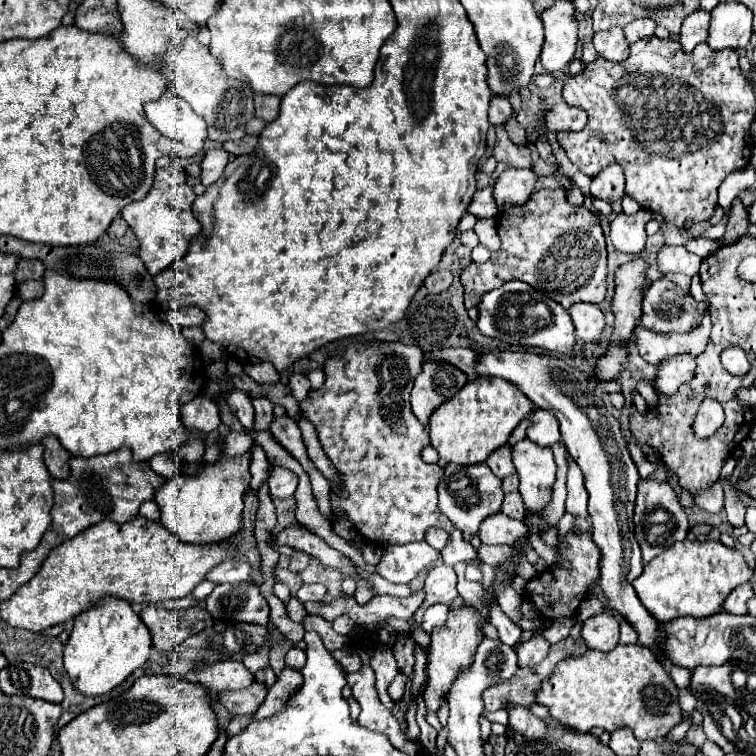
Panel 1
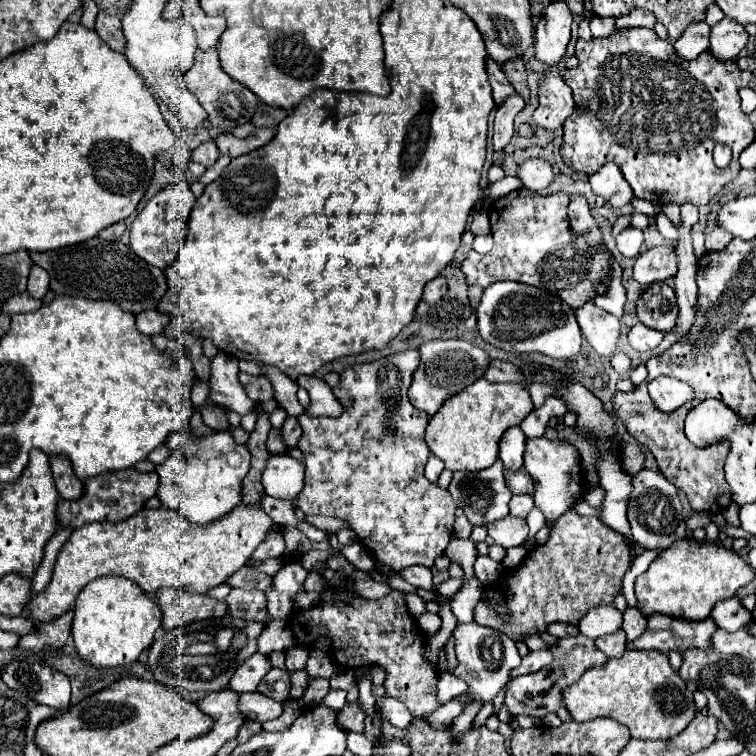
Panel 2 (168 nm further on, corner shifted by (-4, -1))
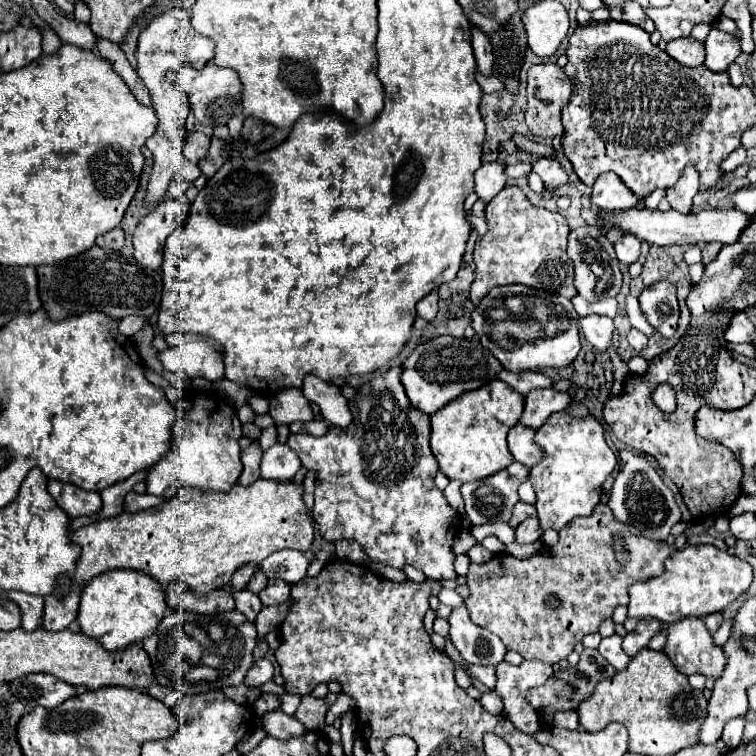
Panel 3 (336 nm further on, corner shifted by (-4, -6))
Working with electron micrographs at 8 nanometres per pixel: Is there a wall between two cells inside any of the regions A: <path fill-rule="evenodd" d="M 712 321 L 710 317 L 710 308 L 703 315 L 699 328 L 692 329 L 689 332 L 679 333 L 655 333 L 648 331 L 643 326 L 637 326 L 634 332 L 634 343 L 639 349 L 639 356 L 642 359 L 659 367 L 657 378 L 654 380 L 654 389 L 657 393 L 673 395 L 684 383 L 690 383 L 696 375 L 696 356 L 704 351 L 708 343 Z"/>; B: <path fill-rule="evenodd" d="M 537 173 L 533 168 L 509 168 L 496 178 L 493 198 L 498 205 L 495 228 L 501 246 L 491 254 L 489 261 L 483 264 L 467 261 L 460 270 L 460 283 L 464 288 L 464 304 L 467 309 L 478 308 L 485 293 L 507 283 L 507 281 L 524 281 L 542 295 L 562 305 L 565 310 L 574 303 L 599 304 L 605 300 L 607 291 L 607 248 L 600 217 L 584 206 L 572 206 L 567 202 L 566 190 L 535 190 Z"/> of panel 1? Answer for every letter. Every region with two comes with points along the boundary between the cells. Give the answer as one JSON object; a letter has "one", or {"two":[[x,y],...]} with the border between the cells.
{"A":{"two":[[695,356],[689,352],[672,354],[657,365]]},"B":{"two":[[535,190],[524,203],[504,207],[499,211]]}}

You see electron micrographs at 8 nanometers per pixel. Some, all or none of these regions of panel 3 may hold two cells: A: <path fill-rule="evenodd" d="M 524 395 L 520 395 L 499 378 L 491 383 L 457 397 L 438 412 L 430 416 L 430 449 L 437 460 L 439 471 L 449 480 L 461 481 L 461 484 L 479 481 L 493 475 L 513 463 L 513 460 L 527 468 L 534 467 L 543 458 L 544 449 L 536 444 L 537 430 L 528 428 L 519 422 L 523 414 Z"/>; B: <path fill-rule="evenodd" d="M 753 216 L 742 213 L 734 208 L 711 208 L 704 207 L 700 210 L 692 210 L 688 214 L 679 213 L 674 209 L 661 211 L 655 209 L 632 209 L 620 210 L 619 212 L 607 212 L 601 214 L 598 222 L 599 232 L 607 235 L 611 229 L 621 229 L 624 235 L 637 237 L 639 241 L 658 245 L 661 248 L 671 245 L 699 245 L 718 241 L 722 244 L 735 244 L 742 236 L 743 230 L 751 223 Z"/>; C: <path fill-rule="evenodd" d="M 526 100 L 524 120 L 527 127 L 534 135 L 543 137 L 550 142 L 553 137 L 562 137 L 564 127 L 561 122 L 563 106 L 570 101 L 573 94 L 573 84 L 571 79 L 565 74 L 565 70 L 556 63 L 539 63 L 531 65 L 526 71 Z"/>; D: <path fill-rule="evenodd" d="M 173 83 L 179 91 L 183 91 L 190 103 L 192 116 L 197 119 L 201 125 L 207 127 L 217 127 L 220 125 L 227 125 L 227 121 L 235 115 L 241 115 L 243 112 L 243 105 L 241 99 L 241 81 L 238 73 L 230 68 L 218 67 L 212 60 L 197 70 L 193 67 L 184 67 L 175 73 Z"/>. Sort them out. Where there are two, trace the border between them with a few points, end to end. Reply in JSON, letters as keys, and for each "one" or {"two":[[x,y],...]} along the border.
{"A":{"two":[[519,423],[507,433],[506,437],[507,447],[513,459]]},"B":"one","C":"one","D":"one"}

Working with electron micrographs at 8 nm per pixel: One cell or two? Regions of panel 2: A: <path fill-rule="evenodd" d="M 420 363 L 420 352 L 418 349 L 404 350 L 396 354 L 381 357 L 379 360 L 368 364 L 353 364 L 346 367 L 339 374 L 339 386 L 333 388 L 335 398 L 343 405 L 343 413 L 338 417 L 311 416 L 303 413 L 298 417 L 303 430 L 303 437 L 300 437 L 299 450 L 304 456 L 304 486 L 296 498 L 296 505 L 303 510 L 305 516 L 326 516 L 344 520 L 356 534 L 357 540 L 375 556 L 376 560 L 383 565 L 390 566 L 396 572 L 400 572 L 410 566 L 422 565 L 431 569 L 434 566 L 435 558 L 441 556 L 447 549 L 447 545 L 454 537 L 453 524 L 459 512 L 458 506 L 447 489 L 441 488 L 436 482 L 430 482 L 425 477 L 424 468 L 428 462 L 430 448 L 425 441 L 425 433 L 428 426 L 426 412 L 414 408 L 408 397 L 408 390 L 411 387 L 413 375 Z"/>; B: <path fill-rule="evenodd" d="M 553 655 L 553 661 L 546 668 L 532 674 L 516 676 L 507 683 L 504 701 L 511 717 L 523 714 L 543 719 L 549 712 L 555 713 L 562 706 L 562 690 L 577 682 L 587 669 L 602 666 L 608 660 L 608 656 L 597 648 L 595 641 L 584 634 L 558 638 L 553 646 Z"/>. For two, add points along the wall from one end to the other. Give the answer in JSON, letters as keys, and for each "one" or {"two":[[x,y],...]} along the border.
{"A":"one","B":"one"}

